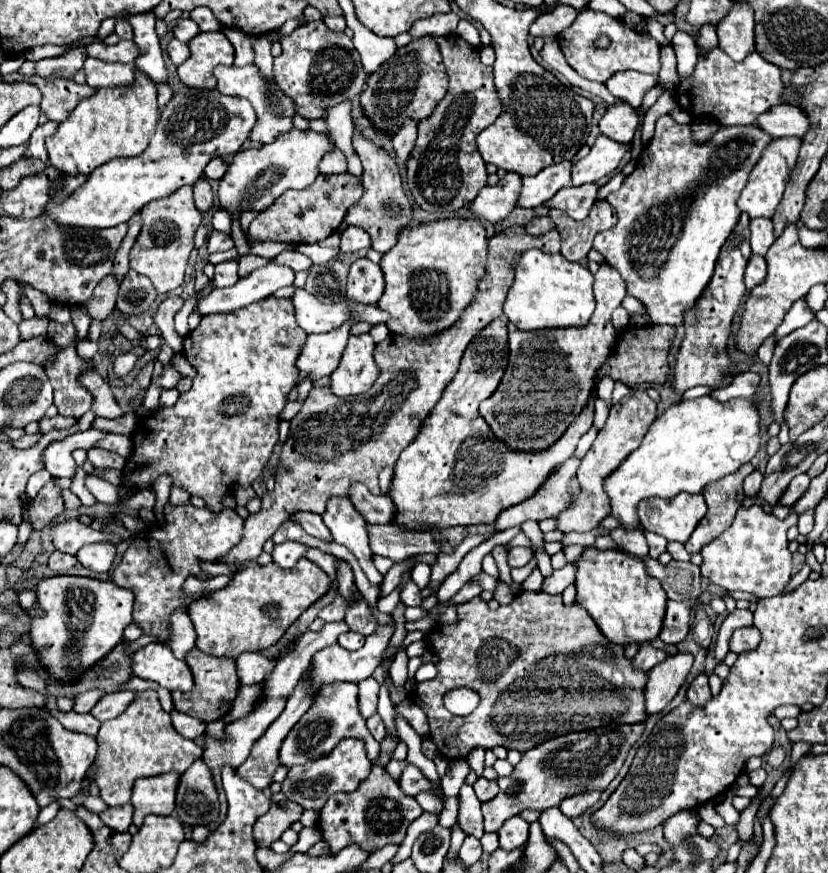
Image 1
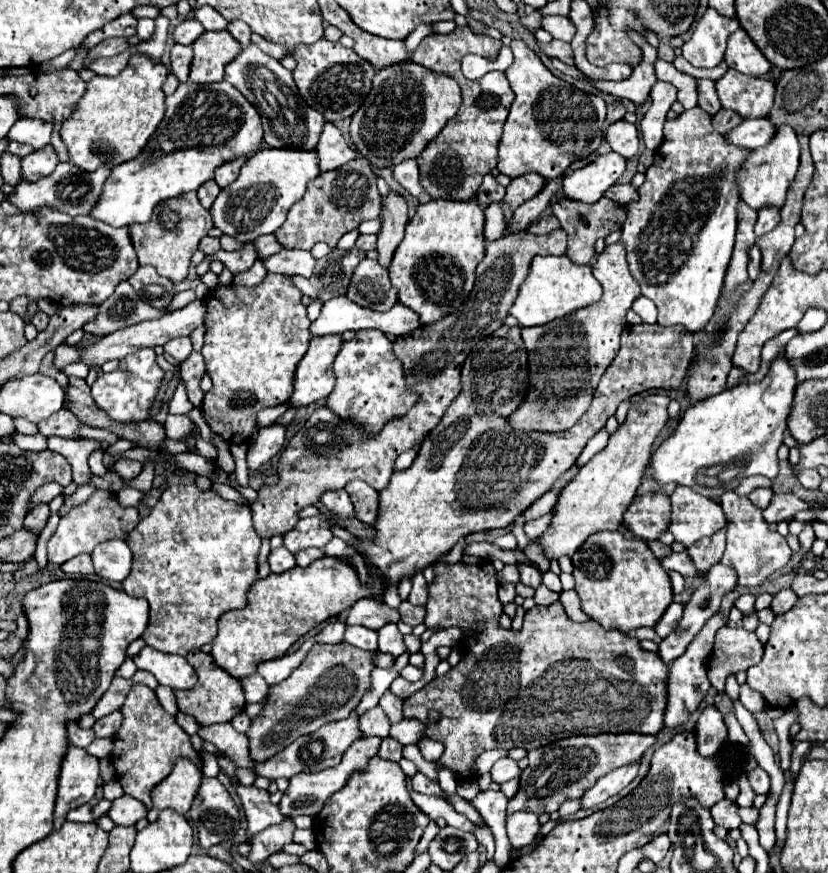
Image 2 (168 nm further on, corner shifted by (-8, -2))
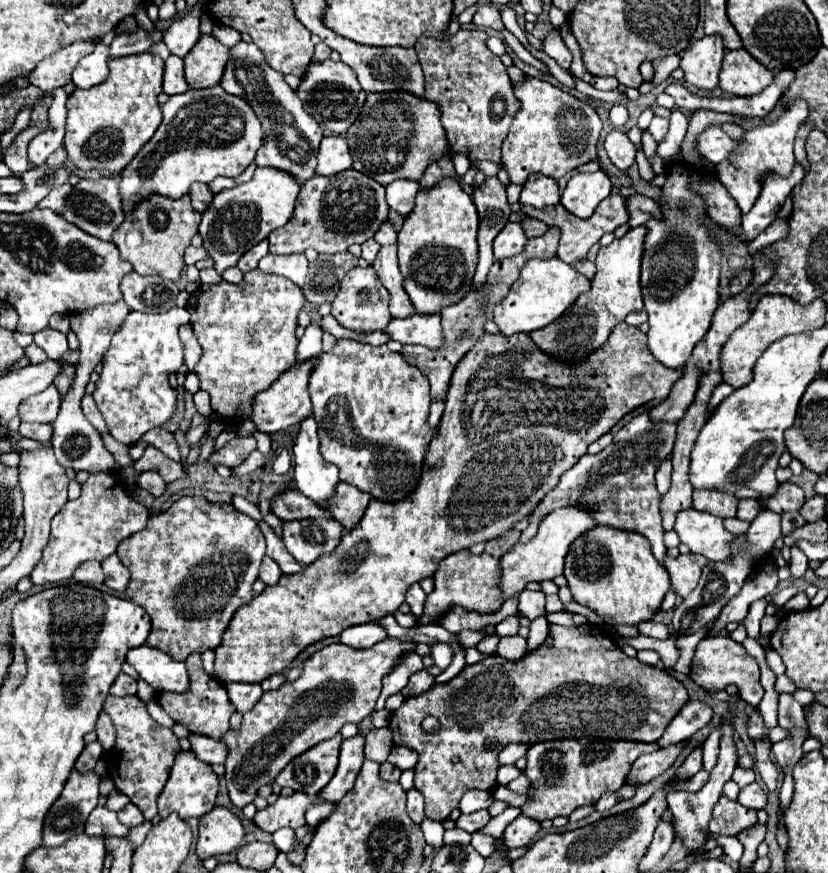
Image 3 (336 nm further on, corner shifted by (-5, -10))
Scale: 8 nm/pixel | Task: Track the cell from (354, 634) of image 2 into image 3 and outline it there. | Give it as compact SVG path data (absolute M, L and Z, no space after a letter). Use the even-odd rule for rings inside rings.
M357 624L357 626L351 626L347 630L341 632L339 640L355 650L367 650L367 648L373 648L375 642L381 642L383 638L387 638L385 630L377 624Z

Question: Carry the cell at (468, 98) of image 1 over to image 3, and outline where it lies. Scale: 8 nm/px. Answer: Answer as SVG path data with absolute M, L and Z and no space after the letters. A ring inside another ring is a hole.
M459 30L455 36L451 36L449 40L437 40L437 38L419 38L419 42L415 44L417 56L419 56L419 64L423 68L425 74L425 98L435 100L441 108L441 122L443 128L447 132L447 154L435 162L431 162L421 178L421 188L433 188L435 184L439 184L443 178L455 178L457 180L457 172L453 166L453 156L455 154L463 154L469 158L469 170L463 176L465 184L473 184L477 170L477 162L481 160L491 160L495 164L501 164L501 144L509 134L509 126L519 110L519 100L513 98L511 94L511 80L505 72L503 62L499 60L497 54L493 54L487 48L487 34L483 30Z

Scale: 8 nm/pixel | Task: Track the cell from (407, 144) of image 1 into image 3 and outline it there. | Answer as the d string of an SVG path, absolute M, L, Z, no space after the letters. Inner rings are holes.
M395 180L385 186L387 204L401 216L407 216L415 206L415 196L419 192L419 184L411 180Z

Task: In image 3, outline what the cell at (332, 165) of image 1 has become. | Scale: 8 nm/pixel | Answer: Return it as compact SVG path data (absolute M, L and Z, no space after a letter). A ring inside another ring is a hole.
M325 136L319 148L319 164L315 174L319 176L333 176L343 170L349 170L353 160L349 154L349 146L343 136Z

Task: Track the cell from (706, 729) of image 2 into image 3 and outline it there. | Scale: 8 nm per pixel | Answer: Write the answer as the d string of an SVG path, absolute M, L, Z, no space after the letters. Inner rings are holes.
M695 746L693 752L685 758L685 762L677 768L675 776L685 776L685 778L691 778L695 776L699 770L703 768L703 746Z

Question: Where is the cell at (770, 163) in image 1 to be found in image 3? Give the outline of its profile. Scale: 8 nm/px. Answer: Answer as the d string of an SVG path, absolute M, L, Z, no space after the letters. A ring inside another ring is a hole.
M803 100L789 102L785 108L785 114L781 114L777 120L771 120L751 132L745 132L743 146L739 146L739 150L735 150L735 154L731 154L731 158L727 158L727 162L717 164L717 168L715 168L717 180L735 198L735 202L739 204L743 214L747 214L751 210L751 206L755 204L755 200L759 198L765 176L769 176L769 174L777 174L783 178L791 176L791 172L795 168L795 156L793 156L795 134L801 126L803 118L807 118L807 104Z

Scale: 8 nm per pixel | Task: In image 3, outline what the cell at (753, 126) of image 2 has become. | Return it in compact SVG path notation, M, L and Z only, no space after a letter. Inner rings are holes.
M711 126L707 128L699 138L699 152L703 154L705 160L719 164L723 160L727 160L731 156L731 152L735 152L741 146L741 140L733 140L729 138L719 126Z

